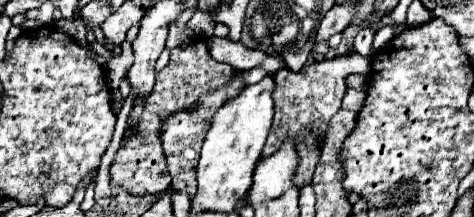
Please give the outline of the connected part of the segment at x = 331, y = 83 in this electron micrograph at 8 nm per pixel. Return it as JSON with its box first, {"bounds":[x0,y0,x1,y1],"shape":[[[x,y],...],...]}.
{"bounds":[262,54,370,190],"shape":[[[342,54],[332,60],[312,62],[308,68],[304,68],[300,72],[292,72],[288,68],[282,68],[274,74],[274,78],[276,78],[276,88],[272,94],[272,98],[274,98],[274,124],[268,134],[266,146],[262,150],[262,158],[274,154],[282,146],[284,138],[292,138],[296,152],[298,152],[298,168],[296,168],[292,180],[296,182],[298,190],[312,184],[312,174],[314,174],[314,168],[320,158],[320,150],[324,144],[324,134],[326,134],[328,122],[340,110],[342,98],[348,90],[346,76],[352,72],[366,74],[368,70],[370,70],[370,58],[360,56],[360,54],[352,54],[352,56]]]}

